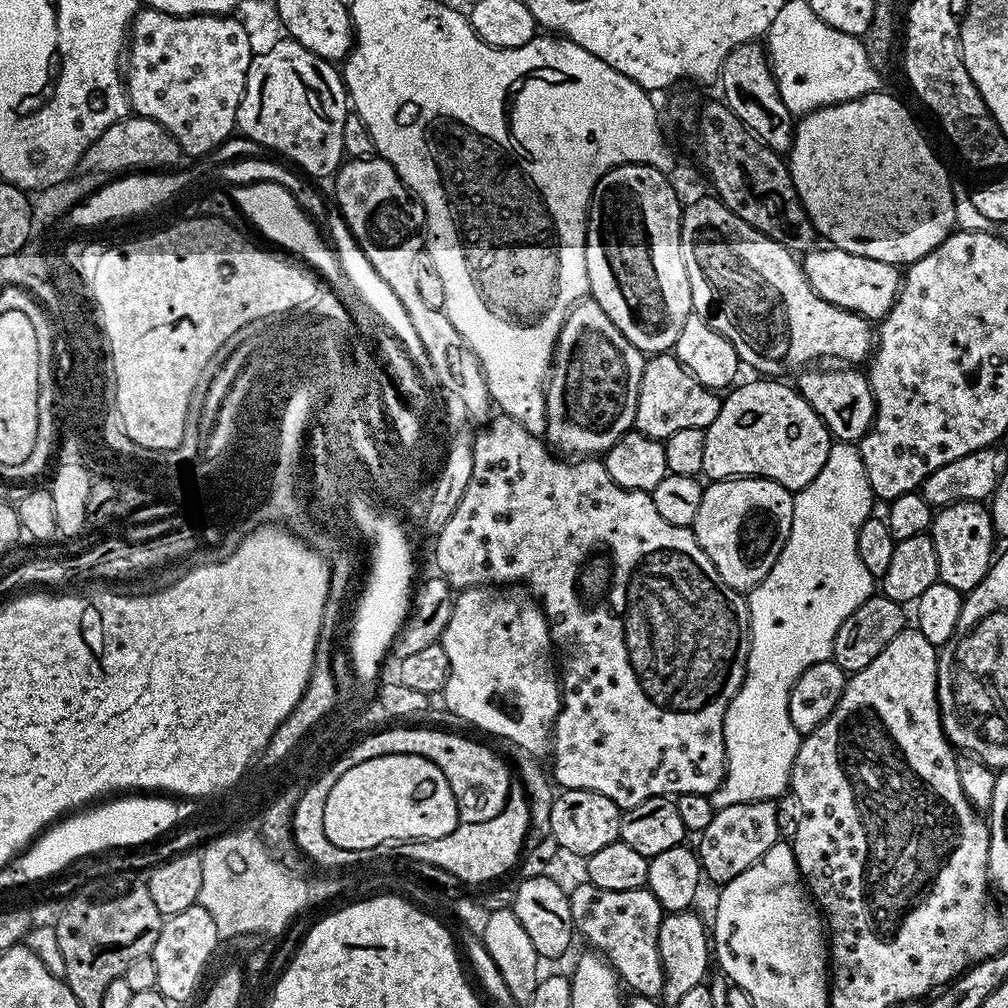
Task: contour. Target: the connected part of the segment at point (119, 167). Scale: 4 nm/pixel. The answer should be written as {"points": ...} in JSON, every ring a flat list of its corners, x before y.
{"points":[[129,114,124,117,124,119,118,121,116,124,111,124,104,133,102,133,98,139,93,140,92,144,89,148,84,151,84,159,82,161,83,167,88,167,92,172,116,172,112,174,124,174,129,170,172,170,176,163,182,159,182,153,180,151,180,147,178,146,178,142,174,139,174,137,167,132,166,129,163,128,158,122,154,122,150,118,146,118,145,116,138,116,135,114]]}

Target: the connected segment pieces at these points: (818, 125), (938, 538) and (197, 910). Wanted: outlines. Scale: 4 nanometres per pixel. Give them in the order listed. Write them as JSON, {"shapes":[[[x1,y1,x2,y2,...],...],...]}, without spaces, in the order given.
{"shapes":[[[886,91,867,93,860,99,801,115,786,163,806,214,831,247,862,258,907,266,930,254,956,228,954,184,948,181,948,172,932,153,927,138,916,129,915,118,904,109,902,101]],[[979,500,950,504,933,515,930,535,934,542,934,550,938,554,939,583,954,586,954,590,961,594,967,594,977,588,994,559,991,511]],[[199,902,190,906,190,910,182,910,182,914,167,917,158,934,158,942,154,942,151,955,154,967,158,969,156,991,161,992,169,1002,190,999,204,976,208,959,216,952,216,940,220,939,220,932,210,910,203,908]]]}

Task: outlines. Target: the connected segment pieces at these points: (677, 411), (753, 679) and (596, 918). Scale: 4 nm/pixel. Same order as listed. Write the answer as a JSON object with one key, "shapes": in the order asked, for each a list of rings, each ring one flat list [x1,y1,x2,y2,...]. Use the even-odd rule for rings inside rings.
{"shapes":[[[671,351,657,352,644,361,634,428,651,440,661,442,668,440,670,434,678,434,678,430,703,430,715,418,716,411,720,409,720,401,721,397,713,389,698,383,694,374,684,369,682,362,678,362]],[[836,442,833,443,831,450,828,452,826,462,822,466,822,470,818,470,818,474,808,483,805,488,799,489,795,493,792,501,792,525,790,526,790,534,784,543,784,549,778,554,778,558,774,562,774,566,766,574,766,578,760,581,755,588,751,589,746,596,746,619,750,629,750,643,748,646,748,670,744,674,744,680,740,683,740,688,736,692,736,696,728,704,728,709,724,715,724,754,726,757,726,775,724,781,720,783,720,787,712,793,710,799,712,805,716,808,725,808,726,806,734,806,735,804,747,804,750,800,771,800,775,801,776,796,780,796,783,792,787,793,790,788,792,779,792,763,796,757,796,751,800,748,802,733,796,729,794,722,790,722,790,714,788,713,788,695,790,690,796,684,802,673,810,666,814,666,823,660,832,659,832,647,834,646,834,637,838,634,838,630,842,626,842,622,846,622,846,618,850,618,850,614,854,614,854,610,858,610,858,606,862,606,865,602,863,595,856,596,860,592,860,584,869,583,870,577,866,566,862,566,858,562,852,564,808,564,808,532,816,532,816,544,820,548,824,548,827,544,833,544,834,547,840,548,844,543,849,543,850,538,855,537,856,529,862,526,862,522,866,522,868,517,873,515,874,497,872,495,872,487,866,478,866,470,864,463,860,457,860,449,852,442],[816,587,820,587,824,592,816,592]],[[586,883,578,886,576,890,568,893,572,926,577,933,584,935,584,940,589,944,593,953,599,954,607,960,608,964,616,971,617,976,625,985,632,987,633,993,644,996,659,997,664,991,664,967,662,958,658,954,658,926,666,915,660,907,658,898,649,888,635,888,634,890,602,890,602,886]]]}

